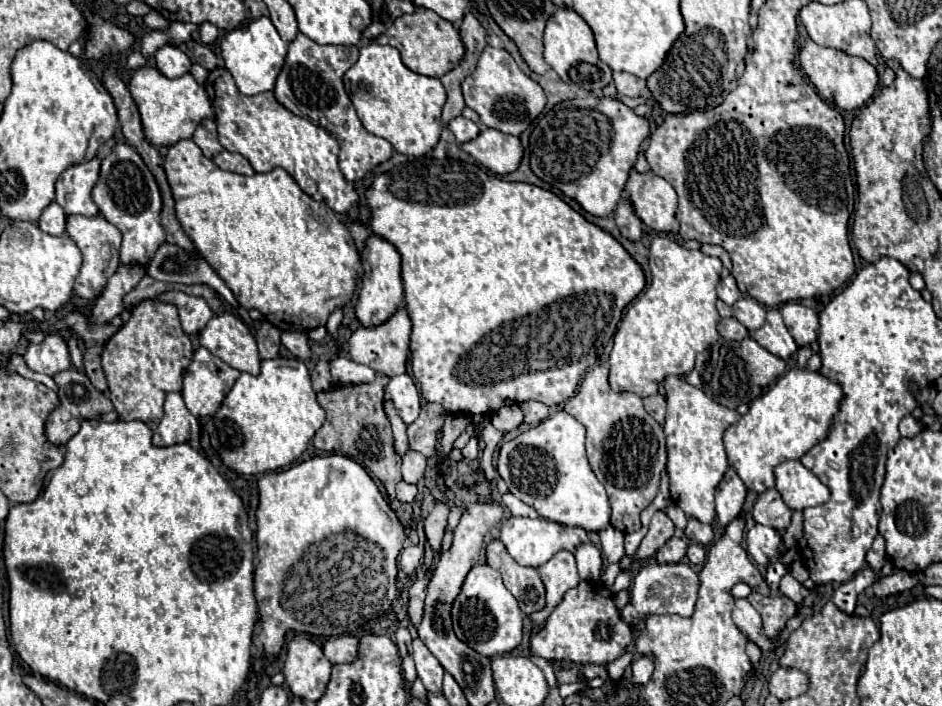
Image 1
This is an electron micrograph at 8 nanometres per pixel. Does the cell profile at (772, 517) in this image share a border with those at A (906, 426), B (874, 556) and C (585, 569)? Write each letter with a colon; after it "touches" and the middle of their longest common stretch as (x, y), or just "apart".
A: apart
B: apart
C: apart

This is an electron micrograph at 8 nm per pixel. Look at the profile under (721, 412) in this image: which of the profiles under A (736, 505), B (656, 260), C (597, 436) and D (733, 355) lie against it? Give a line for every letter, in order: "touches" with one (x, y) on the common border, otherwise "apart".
A: touches (715, 492)
B: touches (670, 375)
C: touches (665, 445)
D: touches (709, 396)

